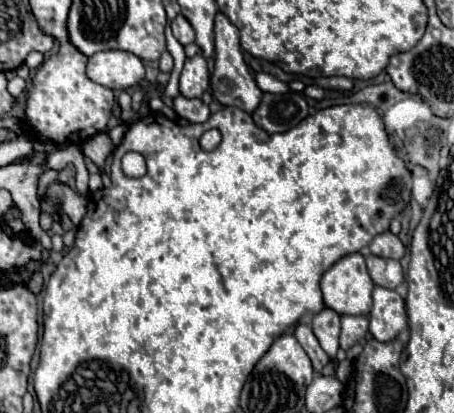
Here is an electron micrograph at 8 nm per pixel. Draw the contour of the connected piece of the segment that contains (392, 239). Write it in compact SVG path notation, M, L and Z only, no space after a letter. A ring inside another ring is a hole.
M386 231L386 233L380 233L372 239L370 253L376 257L384 257L384 259L402 259L404 245L396 235Z

